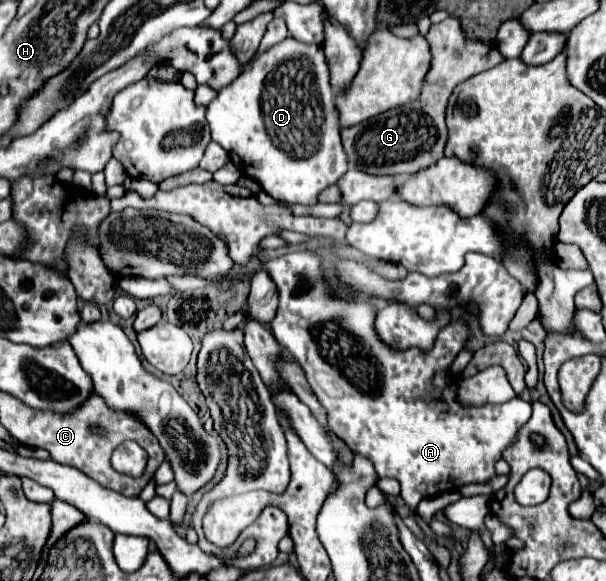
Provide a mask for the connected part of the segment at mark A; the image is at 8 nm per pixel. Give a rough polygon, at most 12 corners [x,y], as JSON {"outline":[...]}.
{"outline":[[316,252],[262,264],[332,432],[410,508],[496,476],[532,408],[458,402],[466,318],[390,350]]}

